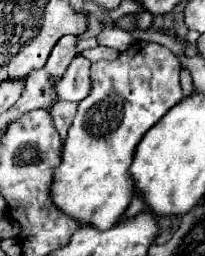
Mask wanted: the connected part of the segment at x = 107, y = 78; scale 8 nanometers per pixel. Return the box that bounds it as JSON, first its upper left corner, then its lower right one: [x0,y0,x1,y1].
[50,41,184,231]

